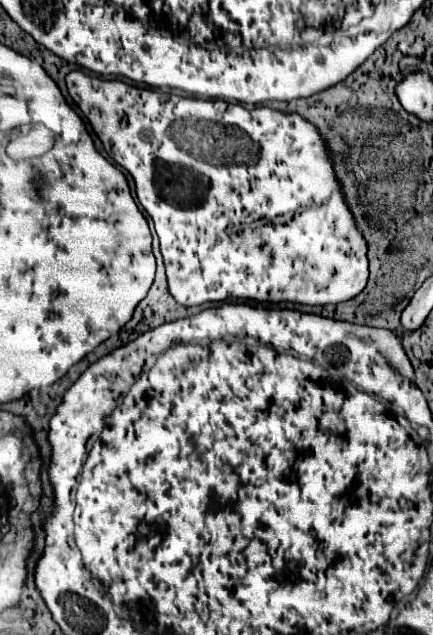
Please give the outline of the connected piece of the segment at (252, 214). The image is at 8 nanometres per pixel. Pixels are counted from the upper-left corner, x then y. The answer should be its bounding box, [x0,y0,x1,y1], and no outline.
[66,71,368,307]

